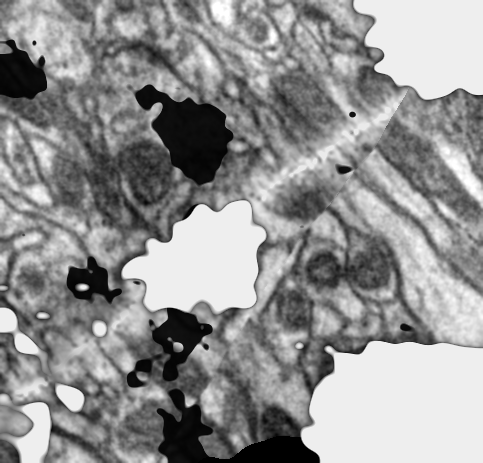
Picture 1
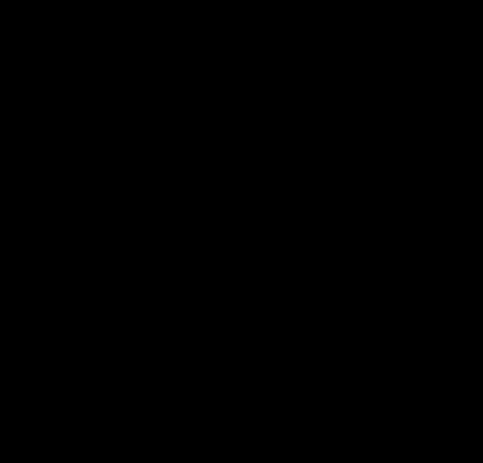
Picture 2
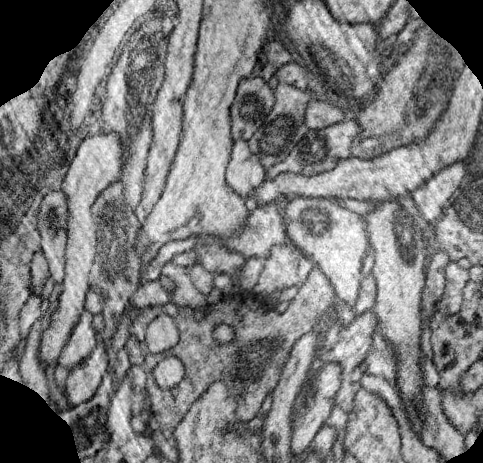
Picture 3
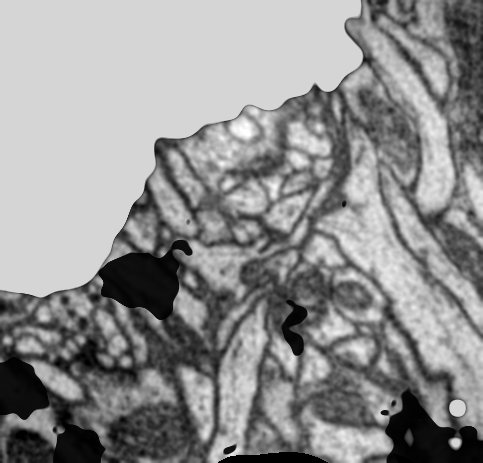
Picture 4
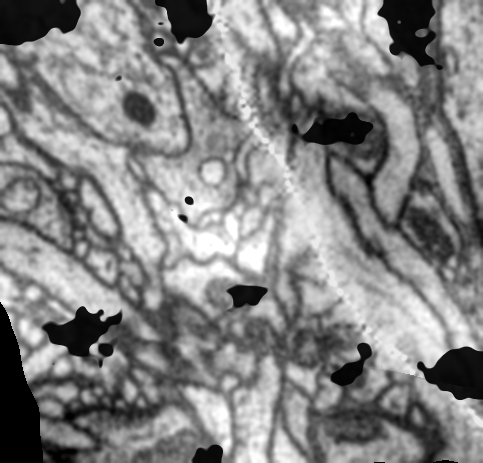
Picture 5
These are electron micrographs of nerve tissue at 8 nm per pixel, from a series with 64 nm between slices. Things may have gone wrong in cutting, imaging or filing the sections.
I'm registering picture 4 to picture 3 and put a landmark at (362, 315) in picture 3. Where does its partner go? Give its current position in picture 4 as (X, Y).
(161, 241)

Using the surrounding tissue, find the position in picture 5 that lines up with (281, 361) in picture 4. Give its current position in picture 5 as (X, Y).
(299, 388)

